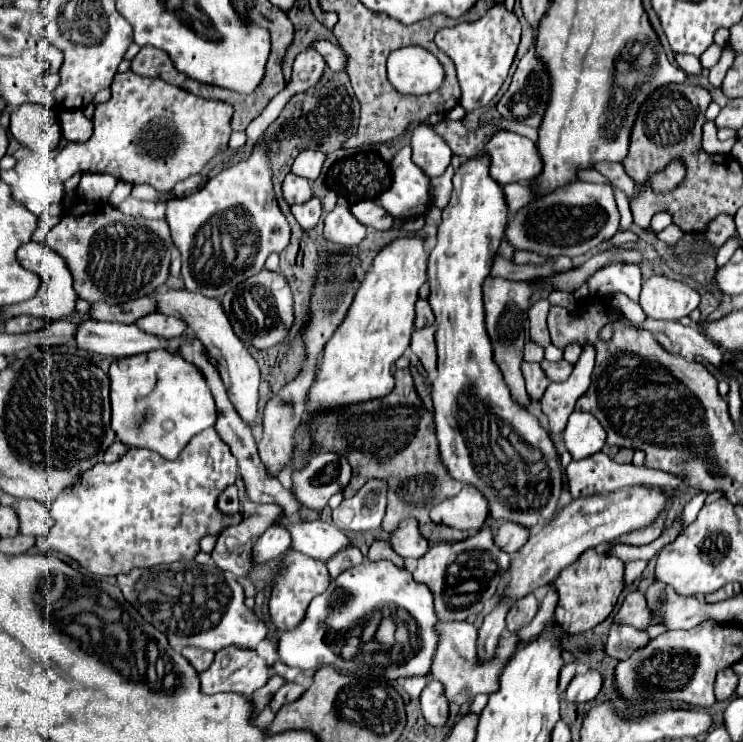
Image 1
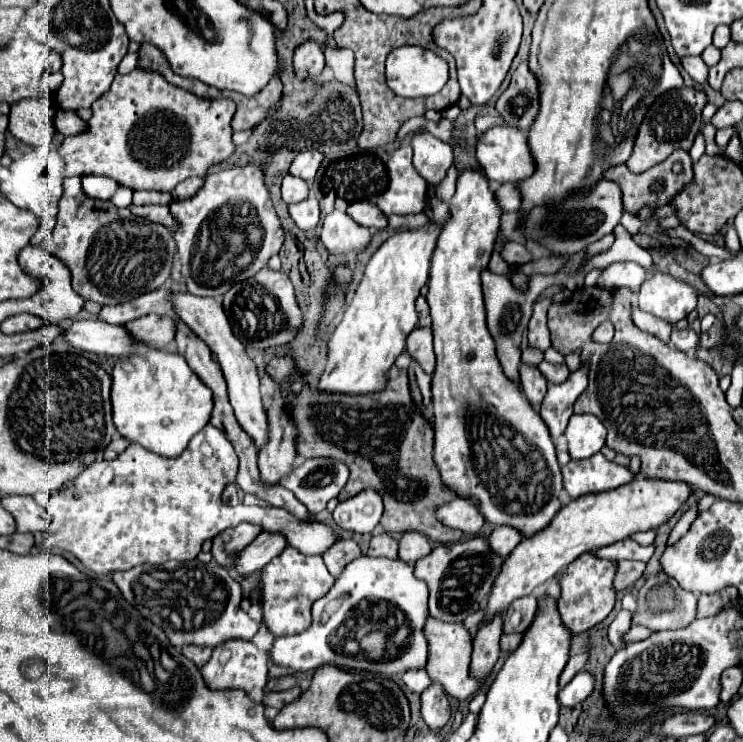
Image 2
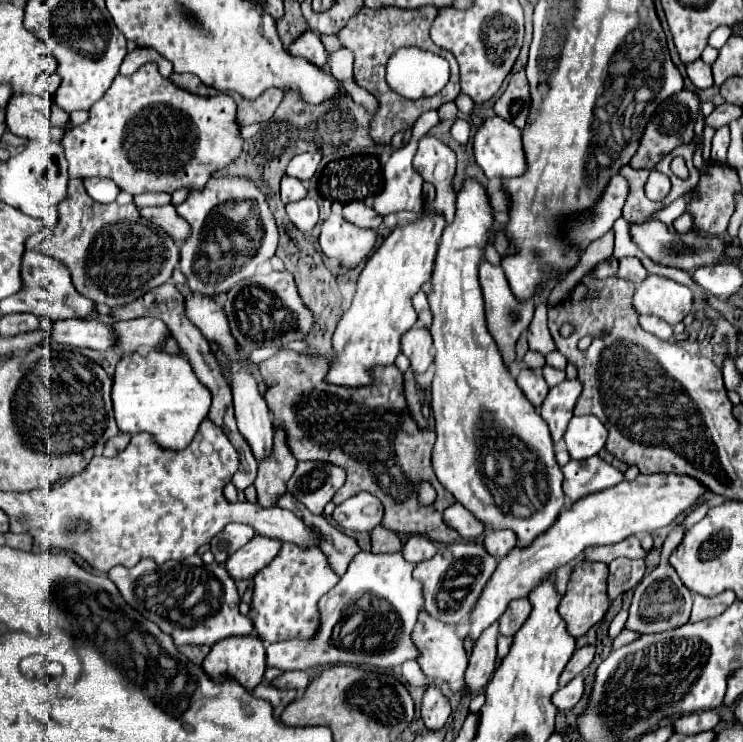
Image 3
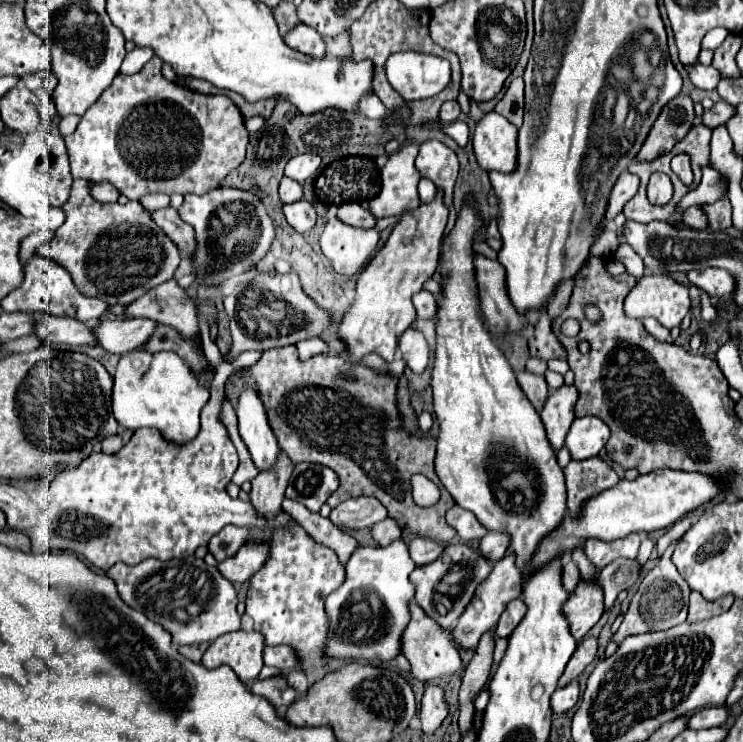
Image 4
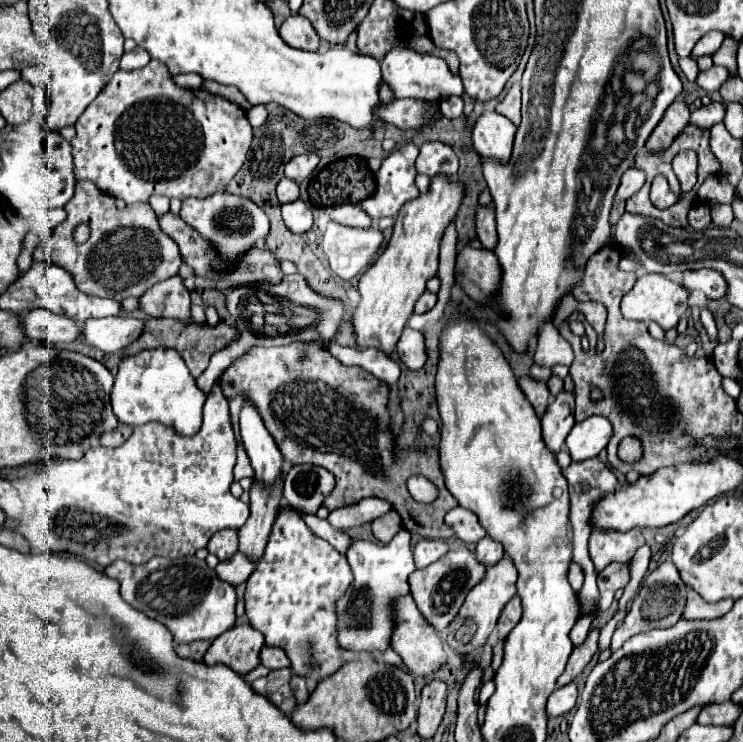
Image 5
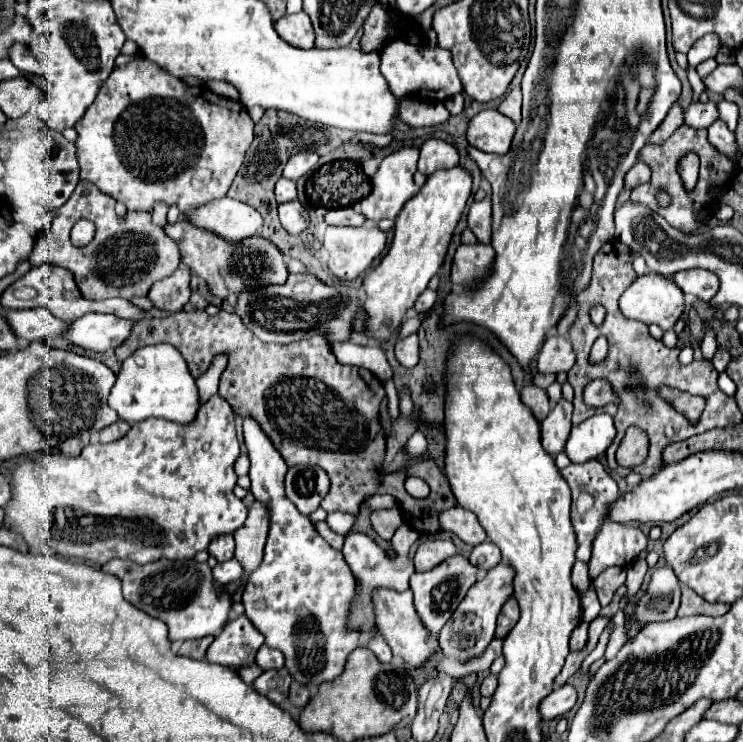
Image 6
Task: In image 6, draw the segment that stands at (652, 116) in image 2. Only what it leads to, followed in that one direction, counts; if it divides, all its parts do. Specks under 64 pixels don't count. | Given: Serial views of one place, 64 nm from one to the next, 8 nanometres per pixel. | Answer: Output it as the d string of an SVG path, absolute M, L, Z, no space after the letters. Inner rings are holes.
M676 102L672 106L672 110L668 112L668 116L664 118L664 122L654 130L654 134L650 136L650 144L664 144L680 126L684 124L684 110L682 106Z

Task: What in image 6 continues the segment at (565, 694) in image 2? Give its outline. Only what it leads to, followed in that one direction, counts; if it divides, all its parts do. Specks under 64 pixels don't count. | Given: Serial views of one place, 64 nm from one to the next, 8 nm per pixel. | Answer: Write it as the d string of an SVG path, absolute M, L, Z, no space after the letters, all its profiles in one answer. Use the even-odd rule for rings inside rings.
M564 684L562 688L556 688L542 700L540 714L544 720L552 720L564 716L574 704L576 704L576 690L570 684Z

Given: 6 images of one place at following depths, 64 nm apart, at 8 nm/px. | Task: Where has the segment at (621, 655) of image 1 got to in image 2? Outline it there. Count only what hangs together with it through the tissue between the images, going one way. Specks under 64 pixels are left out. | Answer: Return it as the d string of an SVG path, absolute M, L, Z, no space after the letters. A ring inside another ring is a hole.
M624 610L618 614L618 618L614 620L614 624L610 624L610 630L608 630L608 638L610 638L610 644L616 648L616 650L624 650L626 648L626 642L624 642L624 634L630 630L630 618L628 614L624 614Z

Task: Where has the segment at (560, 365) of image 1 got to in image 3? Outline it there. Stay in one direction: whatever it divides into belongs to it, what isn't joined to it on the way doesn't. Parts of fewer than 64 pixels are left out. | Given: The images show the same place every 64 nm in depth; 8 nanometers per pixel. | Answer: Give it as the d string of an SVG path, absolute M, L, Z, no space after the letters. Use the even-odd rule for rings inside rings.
M548 364L542 368L542 374L544 374L544 380L548 382L550 388L556 386L556 384L560 384L560 382L564 382L564 378L566 378L566 372L564 372L564 370L552 368L552 366L548 366Z

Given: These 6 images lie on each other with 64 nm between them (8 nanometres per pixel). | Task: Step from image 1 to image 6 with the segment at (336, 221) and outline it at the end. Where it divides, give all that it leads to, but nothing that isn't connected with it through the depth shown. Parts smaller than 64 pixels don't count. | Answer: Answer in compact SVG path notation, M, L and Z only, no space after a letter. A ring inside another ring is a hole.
M372 222L360 228L328 226L324 248L328 252L328 268L340 280L354 280L370 268L374 258L382 254L386 234Z

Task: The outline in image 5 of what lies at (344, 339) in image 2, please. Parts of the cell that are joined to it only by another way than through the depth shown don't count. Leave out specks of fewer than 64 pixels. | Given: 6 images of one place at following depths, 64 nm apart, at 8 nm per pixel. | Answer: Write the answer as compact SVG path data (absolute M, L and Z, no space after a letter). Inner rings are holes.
M432 178L428 194L420 194L416 200L408 202L408 206L402 206L386 250L358 282L358 292L362 298L350 320L354 326L358 350L378 348L388 356L394 352L408 318L414 312L414 302L426 290L426 282L438 270L440 240L446 226L456 216L462 192L464 186L456 180L448 182L448 178Z

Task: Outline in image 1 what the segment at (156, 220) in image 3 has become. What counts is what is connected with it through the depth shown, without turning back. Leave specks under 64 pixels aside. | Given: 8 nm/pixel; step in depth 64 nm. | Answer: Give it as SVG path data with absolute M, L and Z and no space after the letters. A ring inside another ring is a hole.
M128 196L122 204L118 204L118 210L130 216L142 216L142 218L164 218L164 204L160 202L144 202Z

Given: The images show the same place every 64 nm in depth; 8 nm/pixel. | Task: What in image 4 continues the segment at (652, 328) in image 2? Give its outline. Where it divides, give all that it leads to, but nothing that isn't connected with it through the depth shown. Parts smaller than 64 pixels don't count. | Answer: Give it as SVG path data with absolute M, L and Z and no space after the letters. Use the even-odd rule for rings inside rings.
M644 318L642 320L642 324L644 324L644 328L646 328L646 332L650 332L656 340L660 340L660 342L664 342L664 340L668 340L668 336L670 336L670 330L668 328L664 328L658 320L654 320L654 318Z

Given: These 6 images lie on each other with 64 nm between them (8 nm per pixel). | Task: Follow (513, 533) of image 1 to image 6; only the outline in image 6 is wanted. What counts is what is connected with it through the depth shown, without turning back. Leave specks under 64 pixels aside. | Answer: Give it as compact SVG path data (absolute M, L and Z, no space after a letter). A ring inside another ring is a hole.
M490 540L474 546L472 554L470 554L470 562L482 570L488 570L496 564L500 564L500 548L496 544L492 544Z

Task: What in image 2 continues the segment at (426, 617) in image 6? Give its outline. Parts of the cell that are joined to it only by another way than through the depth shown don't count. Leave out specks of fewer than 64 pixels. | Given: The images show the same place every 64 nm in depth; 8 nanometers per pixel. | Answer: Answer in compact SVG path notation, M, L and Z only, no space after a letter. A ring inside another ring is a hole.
M474 536L454 544L438 544L432 552L416 562L414 576L424 580L430 590L430 616L444 622L462 622L468 614L482 608L496 576L502 570L504 558L494 554L486 536Z

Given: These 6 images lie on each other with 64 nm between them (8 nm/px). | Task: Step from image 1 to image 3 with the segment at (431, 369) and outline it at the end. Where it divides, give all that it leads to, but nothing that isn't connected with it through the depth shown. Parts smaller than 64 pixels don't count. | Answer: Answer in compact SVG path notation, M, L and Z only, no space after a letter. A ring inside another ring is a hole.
M412 328L402 338L402 352L410 358L416 374L424 374L432 364L432 336L426 328Z

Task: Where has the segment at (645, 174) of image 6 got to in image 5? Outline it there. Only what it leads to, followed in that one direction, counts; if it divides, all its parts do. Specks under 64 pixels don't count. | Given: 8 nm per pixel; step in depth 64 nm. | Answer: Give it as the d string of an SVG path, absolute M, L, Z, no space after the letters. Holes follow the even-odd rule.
M630 168L628 172L624 172L622 180L620 180L620 186L618 186L618 192L616 192L616 198L614 198L614 206L622 200L628 200L630 196L634 196L644 184L644 172L636 170L636 168Z

